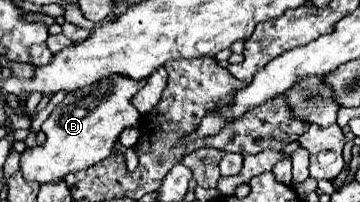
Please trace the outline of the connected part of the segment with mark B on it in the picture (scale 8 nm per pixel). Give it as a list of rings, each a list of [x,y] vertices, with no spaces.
[[[110,76],[106,80],[100,80],[96,84],[90,84],[86,88],[82,88],[80,92],[68,94],[56,108],[54,112],[48,116],[48,120],[42,124],[42,130],[46,134],[46,142],[34,148],[26,148],[20,154],[20,172],[26,180],[30,182],[38,182],[38,184],[52,184],[52,182],[60,182],[64,180],[66,174],[70,172],[80,172],[86,170],[98,162],[102,162],[106,156],[112,154],[112,146],[116,142],[116,138],[120,136],[120,132],[124,128],[132,128],[140,122],[140,114],[136,112],[136,108],[130,102],[130,96],[134,96],[140,88],[144,86],[144,80],[130,80],[126,76]]]

